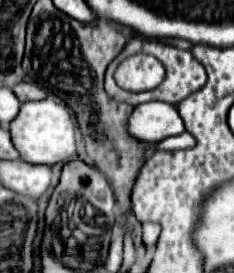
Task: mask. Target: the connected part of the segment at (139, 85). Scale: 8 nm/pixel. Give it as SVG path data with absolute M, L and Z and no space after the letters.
M152 54L128 56L116 68L116 84L130 92L144 92L156 88L164 80L164 66Z

